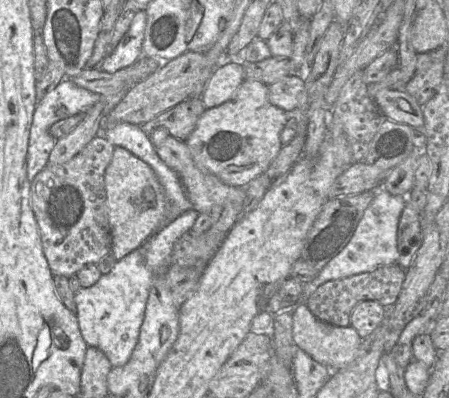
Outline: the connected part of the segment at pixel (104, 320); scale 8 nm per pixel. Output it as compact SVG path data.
M192 209L173 219L153 234L138 249L118 260L112 270L91 287L75 293L76 317L81 335L88 346L100 349L112 367L124 366L138 342L149 291L155 277L165 274L172 265L177 241L189 232L199 213Z

